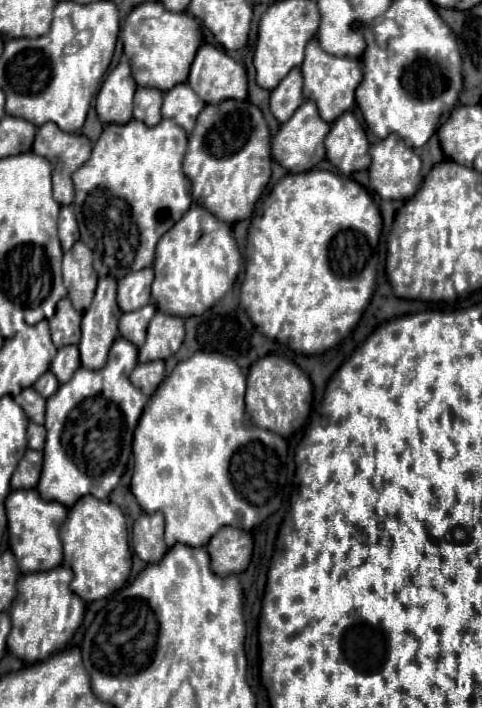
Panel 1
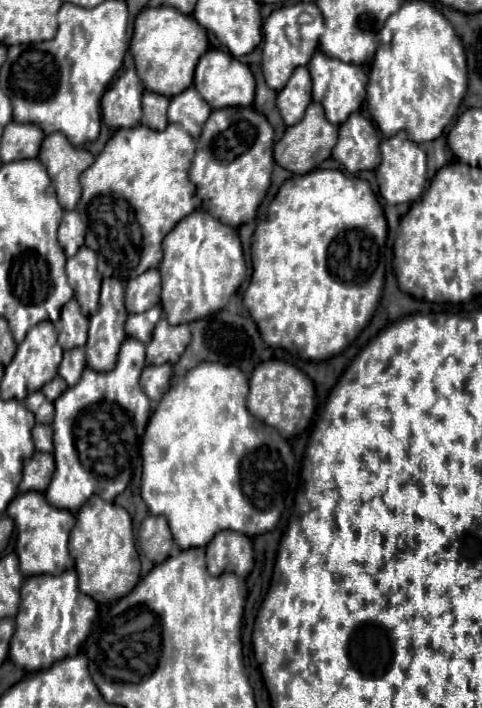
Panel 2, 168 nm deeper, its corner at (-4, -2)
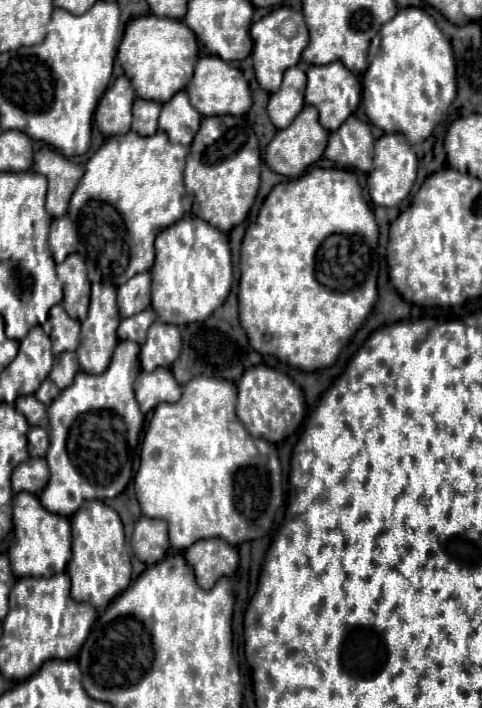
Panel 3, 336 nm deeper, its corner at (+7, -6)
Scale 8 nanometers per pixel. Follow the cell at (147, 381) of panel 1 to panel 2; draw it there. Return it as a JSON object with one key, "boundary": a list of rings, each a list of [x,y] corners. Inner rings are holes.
{"boundary":[[[165,363],[165,365],[147,365],[143,369],[141,387],[153,403],[159,403],[163,393],[169,389],[171,375],[173,375],[173,369],[171,369],[169,363]]]}

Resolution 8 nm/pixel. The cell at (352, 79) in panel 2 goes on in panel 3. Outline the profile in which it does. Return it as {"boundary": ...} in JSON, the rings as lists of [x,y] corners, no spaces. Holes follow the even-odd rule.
{"boundary":[[[340,61],[328,65],[312,65],[308,67],[306,77],[308,77],[306,103],[318,109],[318,119],[324,129],[336,131],[360,103],[360,91],[362,91],[360,79],[352,71],[348,71]]]}

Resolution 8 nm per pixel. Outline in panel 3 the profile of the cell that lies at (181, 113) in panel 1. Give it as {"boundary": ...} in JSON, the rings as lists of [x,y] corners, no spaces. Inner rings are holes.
{"boundary":[[[186,91],[176,93],[168,103],[162,105],[158,127],[168,133],[172,143],[188,147],[198,131],[202,115],[188,103]]]}

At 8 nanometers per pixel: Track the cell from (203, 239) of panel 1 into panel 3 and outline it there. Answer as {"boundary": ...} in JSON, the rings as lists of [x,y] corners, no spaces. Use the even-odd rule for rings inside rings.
{"boundary":[[[184,217],[156,237],[156,261],[150,273],[152,309],[160,321],[172,325],[204,321],[230,293],[232,259],[228,235],[198,217]]]}

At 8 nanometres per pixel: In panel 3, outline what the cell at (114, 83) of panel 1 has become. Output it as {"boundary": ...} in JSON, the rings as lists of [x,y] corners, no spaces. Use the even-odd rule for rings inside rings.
{"boundary":[[[124,75],[106,89],[94,113],[94,123],[102,135],[112,137],[130,131],[134,97],[134,89]]]}

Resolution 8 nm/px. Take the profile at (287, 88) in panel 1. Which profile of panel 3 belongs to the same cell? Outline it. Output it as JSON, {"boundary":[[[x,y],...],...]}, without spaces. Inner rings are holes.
{"boundary":[[[290,67],[284,73],[280,89],[272,93],[268,101],[268,115],[276,129],[286,129],[296,119],[296,115],[304,107],[304,89],[306,89],[304,69]]]}

